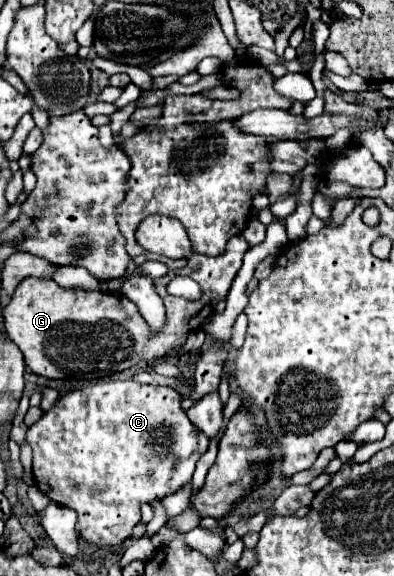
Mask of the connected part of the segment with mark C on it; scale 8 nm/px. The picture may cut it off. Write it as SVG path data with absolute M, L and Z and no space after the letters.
M126 380L126 382L96 382L96 384L90 384L86 388L80 388L80 390L74 390L74 392L68 392L64 396L60 396L54 406L42 414L42 418L28 428L26 432L26 440L28 444L32 446L34 450L34 482L38 484L38 488L50 498L54 500L56 504L60 506L66 506L66 508L72 508L76 510L78 514L78 530L80 530L80 536L84 540L88 540L90 544L94 546L118 546L122 544L130 534L132 534L132 528L140 522L140 504L142 502L152 502L156 498L164 498L172 492L176 492L178 488L182 488L186 482L192 480L192 472L194 472L194 466L200 458L200 452L196 450L196 444L198 444L198 430L192 426L192 422L188 420L186 412L180 408L180 394L168 386L142 386L134 380Z

